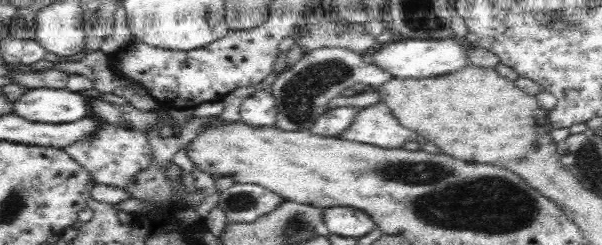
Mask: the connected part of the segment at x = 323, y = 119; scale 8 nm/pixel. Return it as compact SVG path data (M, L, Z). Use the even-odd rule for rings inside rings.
M341 106L328 109L311 125L313 134L341 139L343 131L357 119L358 108L353 106Z

